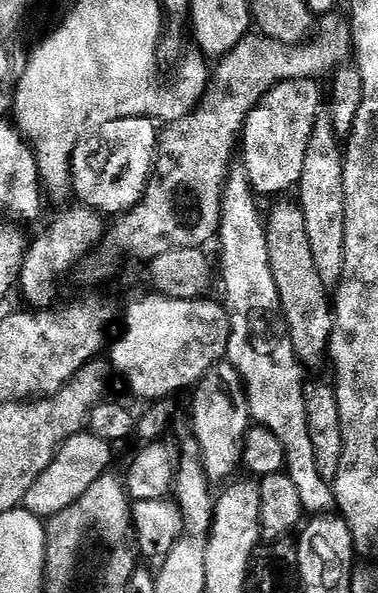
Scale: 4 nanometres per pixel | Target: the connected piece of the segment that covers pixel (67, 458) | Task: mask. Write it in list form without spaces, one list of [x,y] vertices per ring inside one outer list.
[[[89,431],[72,435],[58,446],[52,463],[38,476],[36,483],[28,487],[28,495],[24,495],[22,505],[32,516],[39,519],[60,515],[60,511],[64,511],[64,507],[72,507],[72,503],[76,503],[76,499],[80,499],[80,495],[84,495],[84,491],[88,491],[88,487],[96,483],[96,479],[107,476],[110,449],[112,449],[111,442],[96,439],[96,435],[92,435]]]

